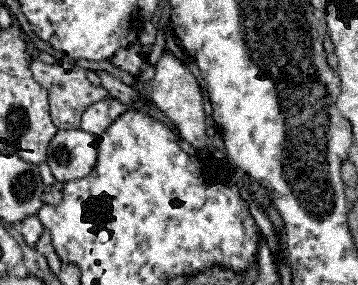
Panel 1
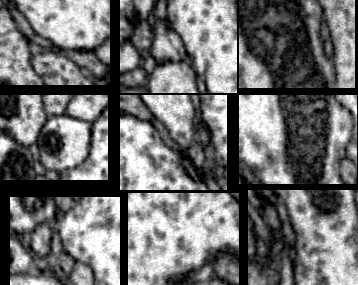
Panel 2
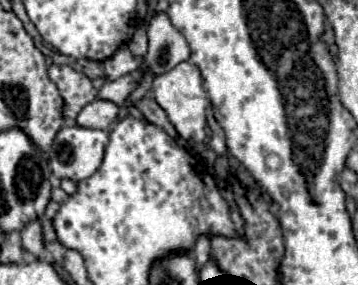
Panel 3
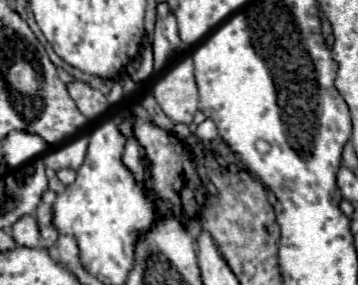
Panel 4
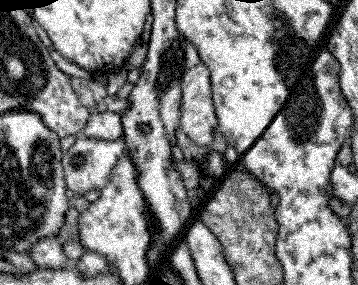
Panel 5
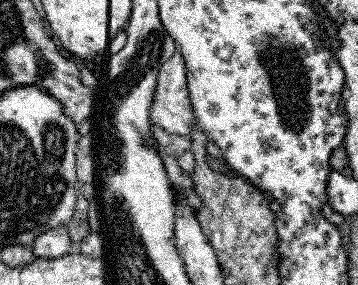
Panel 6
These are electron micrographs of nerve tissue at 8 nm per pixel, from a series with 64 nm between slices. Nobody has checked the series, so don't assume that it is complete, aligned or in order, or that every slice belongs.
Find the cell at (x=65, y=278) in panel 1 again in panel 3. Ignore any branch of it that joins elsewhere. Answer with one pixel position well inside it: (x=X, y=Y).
(x=74, y=266)

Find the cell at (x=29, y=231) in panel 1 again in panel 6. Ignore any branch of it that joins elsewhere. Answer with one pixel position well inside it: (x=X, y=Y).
(x=54, y=244)

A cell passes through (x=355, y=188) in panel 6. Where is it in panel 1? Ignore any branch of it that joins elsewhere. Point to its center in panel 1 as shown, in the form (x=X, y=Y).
(x=350, y=175)

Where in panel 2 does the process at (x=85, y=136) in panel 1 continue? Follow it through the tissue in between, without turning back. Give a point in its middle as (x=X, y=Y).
(x=64, y=142)

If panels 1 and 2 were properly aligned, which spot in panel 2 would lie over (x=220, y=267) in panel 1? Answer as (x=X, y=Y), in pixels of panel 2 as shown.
(x=228, y=269)

